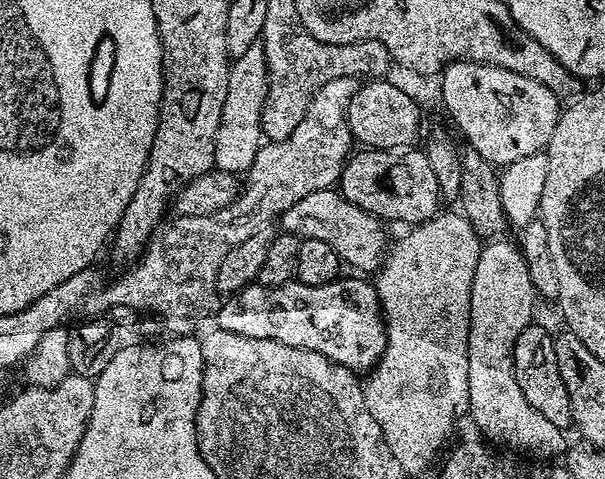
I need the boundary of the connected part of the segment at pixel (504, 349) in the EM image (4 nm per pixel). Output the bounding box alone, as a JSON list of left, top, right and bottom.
[466,241,564,461]

